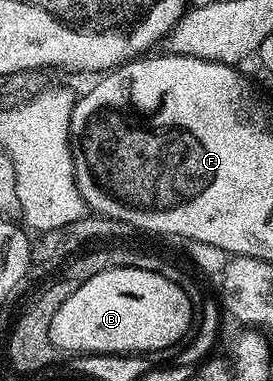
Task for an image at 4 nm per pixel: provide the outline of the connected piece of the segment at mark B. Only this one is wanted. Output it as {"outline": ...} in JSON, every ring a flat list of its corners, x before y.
{"outline":[[115,266,76,285,73,296,53,316,51,343,60,351,75,350,76,355,170,351,192,329,191,313,190,297,165,276]]}

